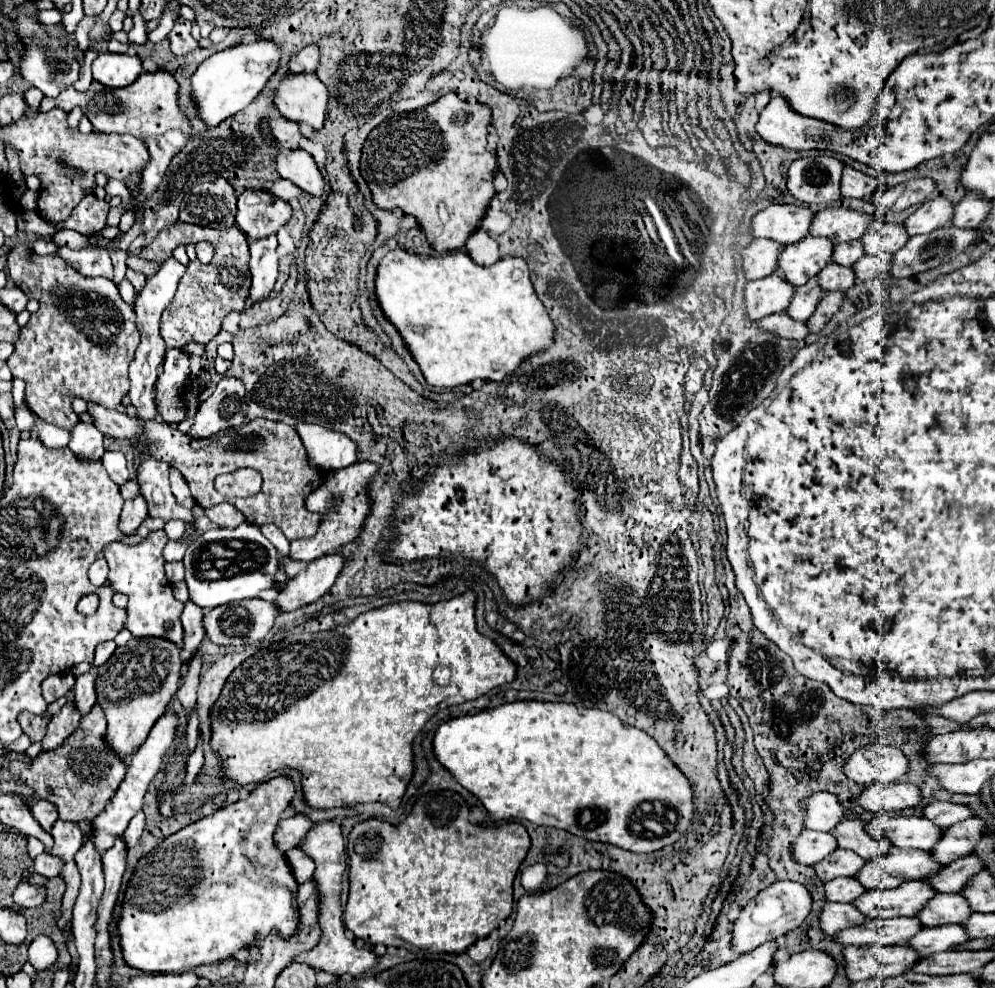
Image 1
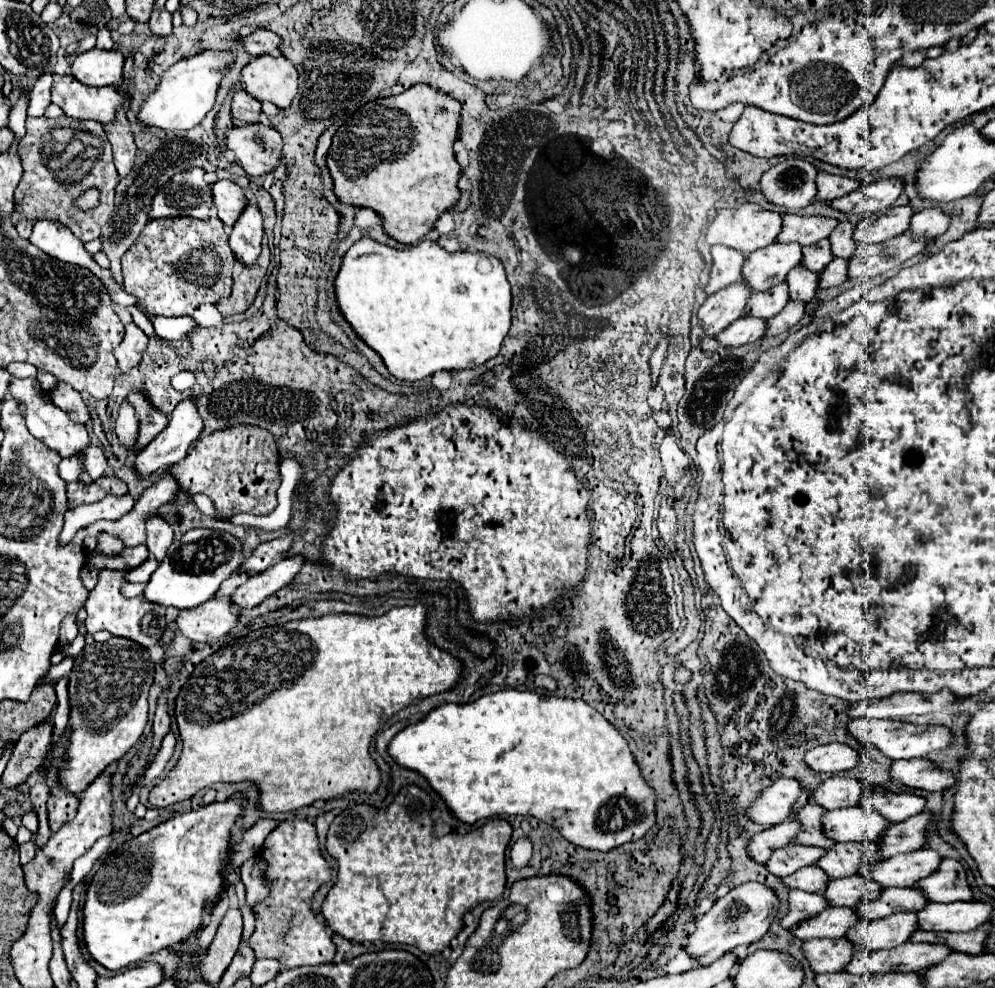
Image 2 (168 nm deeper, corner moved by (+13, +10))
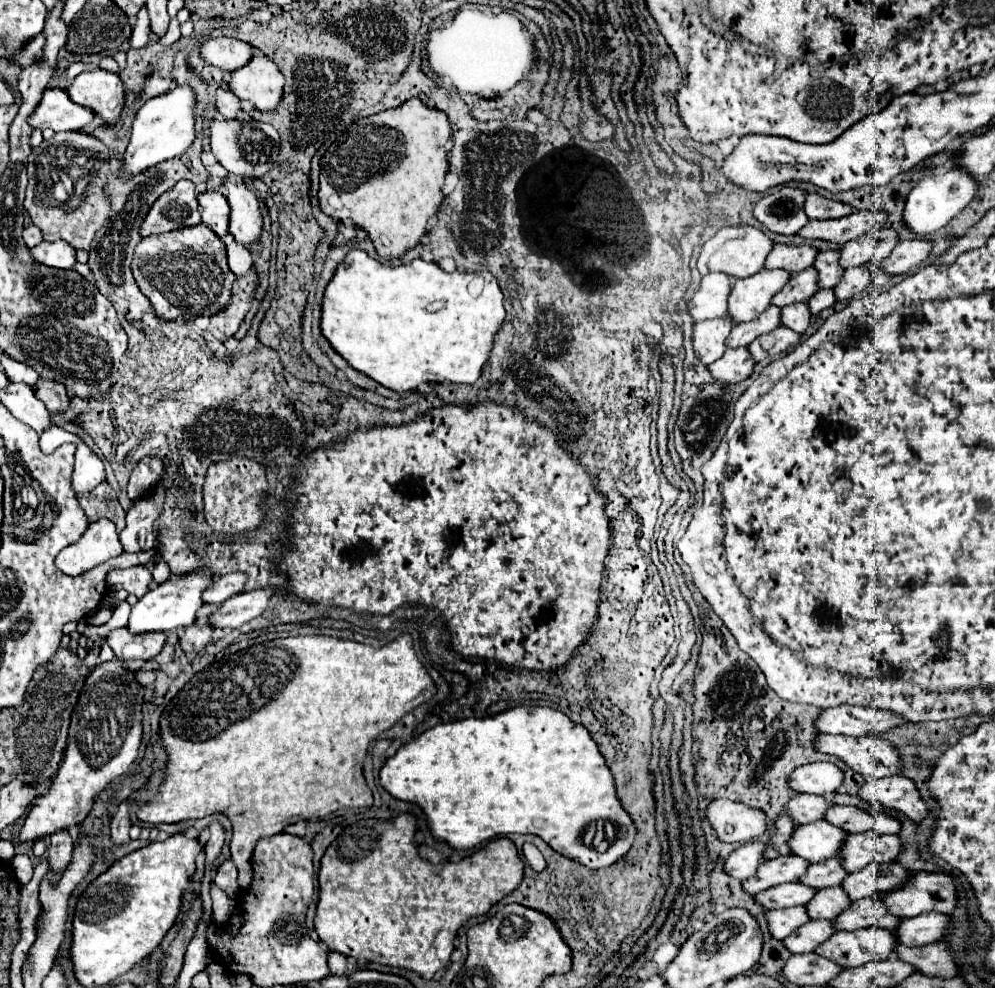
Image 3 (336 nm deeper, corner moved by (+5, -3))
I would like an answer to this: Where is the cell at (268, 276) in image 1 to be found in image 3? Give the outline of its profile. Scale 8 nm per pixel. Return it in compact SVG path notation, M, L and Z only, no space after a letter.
M225 181L225 197L231 205L231 223L229 233L243 247L251 247L261 239L263 217L255 193L247 185L233 185Z

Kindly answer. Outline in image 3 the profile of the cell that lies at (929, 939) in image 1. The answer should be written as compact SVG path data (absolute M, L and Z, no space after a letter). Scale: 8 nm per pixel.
M869 927L859 931L837 931L815 953L837 961L843 967L859 967L869 961L885 961L895 955L899 937L895 931Z

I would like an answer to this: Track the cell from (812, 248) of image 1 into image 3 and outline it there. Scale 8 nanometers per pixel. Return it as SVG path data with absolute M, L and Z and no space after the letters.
M761 269L751 277L737 279L729 295L729 317L733 317L733 323L751 321L761 315L789 279L791 273L785 273L785 269Z

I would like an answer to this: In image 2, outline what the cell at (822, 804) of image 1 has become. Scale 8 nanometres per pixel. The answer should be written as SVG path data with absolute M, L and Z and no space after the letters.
M781 778L773 782L769 788L765 788L765 792L761 792L757 802L753 802L745 810L745 816L755 824L785 822L795 814L793 804L799 798L799 794L801 794L801 784L797 780Z

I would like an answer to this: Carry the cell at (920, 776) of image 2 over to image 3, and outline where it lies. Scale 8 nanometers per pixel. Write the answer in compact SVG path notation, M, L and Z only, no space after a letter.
M891 775L883 779L871 777L861 787L859 797L875 805L877 811L883 811L883 807L887 807L891 811L905 813L913 821L923 821L931 813L931 807L919 795L915 781L903 775Z

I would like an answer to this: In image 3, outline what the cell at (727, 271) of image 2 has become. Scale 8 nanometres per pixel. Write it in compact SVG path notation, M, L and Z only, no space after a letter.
M707 273L701 281L701 287L689 303L689 313L697 321L717 319L727 315L727 299L733 285L733 277L727 273Z

